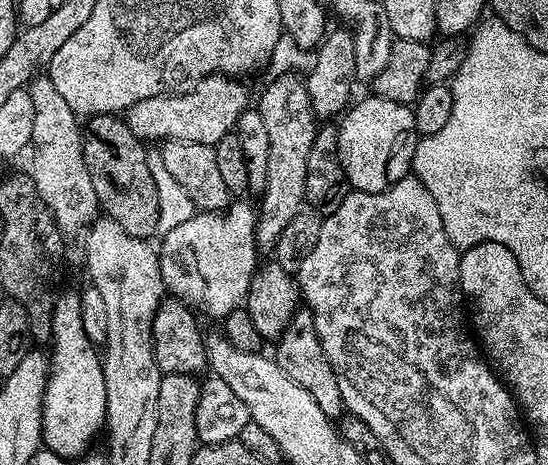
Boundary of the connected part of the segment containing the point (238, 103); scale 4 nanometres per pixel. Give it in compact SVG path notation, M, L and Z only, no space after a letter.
M213 73L210 77L202 77L188 91L173 91L168 95L135 103L124 114L123 120L129 130L146 143L190 141L217 145L223 135L236 130L239 115L251 105L248 91L237 81L240 80L229 75Z

